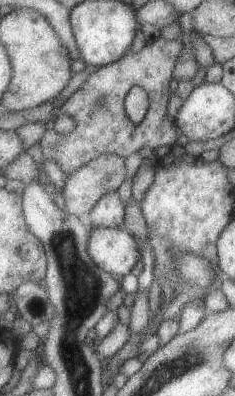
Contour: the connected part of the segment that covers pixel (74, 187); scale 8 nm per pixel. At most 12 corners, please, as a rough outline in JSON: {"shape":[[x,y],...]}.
{"shape":[[104,154],[67,177],[65,210],[88,219],[120,190],[127,160]]}

